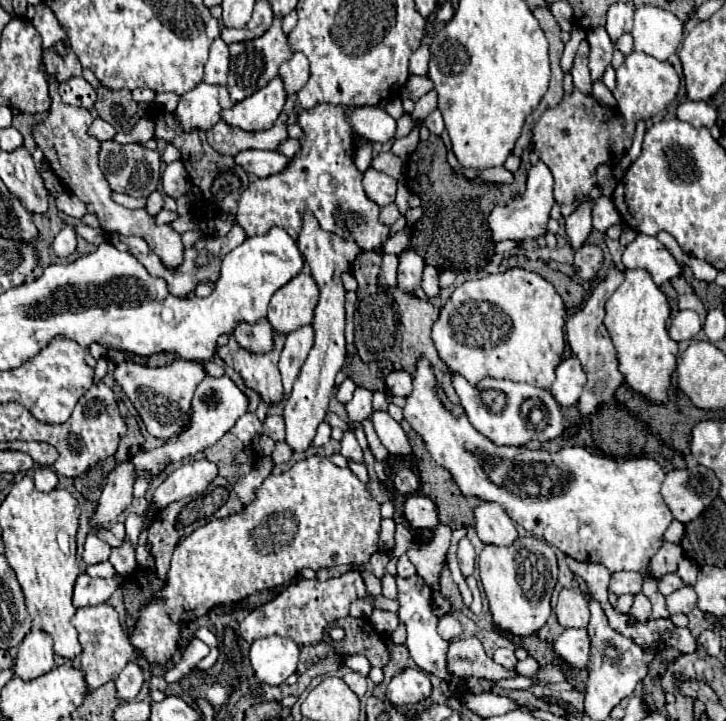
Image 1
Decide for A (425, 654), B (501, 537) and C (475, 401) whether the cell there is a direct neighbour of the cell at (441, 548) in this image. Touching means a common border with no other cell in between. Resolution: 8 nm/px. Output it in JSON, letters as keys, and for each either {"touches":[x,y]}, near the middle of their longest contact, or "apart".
{"A":{"touches":[425,582]},"B":"apart","C":"apart"}

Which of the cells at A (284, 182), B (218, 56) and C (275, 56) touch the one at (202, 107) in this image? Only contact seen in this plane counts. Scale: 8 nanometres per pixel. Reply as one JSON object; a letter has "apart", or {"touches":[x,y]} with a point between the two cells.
{"A":"apart","B":{"touches":[213,84]},"C":{"touches":[229,94]}}

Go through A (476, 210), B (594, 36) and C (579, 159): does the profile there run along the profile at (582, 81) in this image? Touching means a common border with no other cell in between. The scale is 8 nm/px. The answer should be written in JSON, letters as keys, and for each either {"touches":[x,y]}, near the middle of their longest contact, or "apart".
{"A":"apart","B":{"touches":[587,60]},"C":{"touches":[581,91]}}

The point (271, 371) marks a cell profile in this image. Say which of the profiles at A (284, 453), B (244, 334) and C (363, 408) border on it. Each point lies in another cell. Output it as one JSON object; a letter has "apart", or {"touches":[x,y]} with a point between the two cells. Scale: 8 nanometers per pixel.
{"A":"apart","B":{"touches":[251,349]},"C":"apart"}

